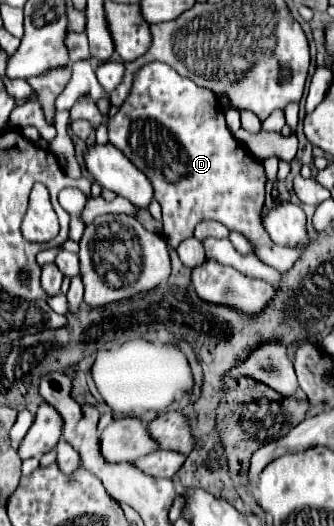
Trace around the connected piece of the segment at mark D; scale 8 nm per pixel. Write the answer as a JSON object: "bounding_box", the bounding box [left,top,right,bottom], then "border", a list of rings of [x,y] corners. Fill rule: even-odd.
{"bounding_box":[109,63,299,271],"border":[[[149,63],[137,71],[133,91],[121,109],[111,117],[109,125],[109,141],[123,151],[123,155],[147,175],[155,189],[155,199],[163,207],[163,237],[169,245],[177,247],[183,239],[193,237],[193,229],[197,223],[215,220],[223,223],[229,231],[239,231],[255,245],[253,253],[269,267],[277,271],[287,271],[299,259],[299,251],[279,247],[263,229],[261,211],[265,203],[265,169],[263,165],[243,147],[233,133],[225,125],[223,109],[209,89],[195,85],[191,79],[181,77],[167,63]]]}

